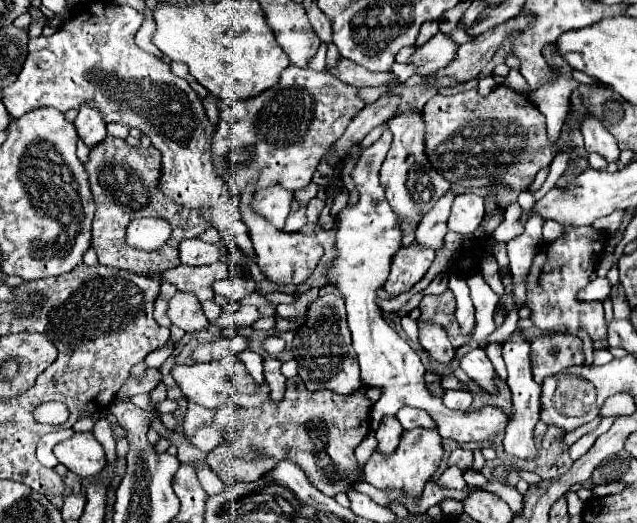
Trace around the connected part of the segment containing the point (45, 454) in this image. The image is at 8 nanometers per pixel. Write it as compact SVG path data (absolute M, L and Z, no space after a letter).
M69 428L69 430L57 430L57 432L51 432L51 434L45 434L37 446L37 458L43 466L49 466L49 468L55 468L59 464L57 456L53 454L53 446L61 440L67 440L71 438L75 432Z

